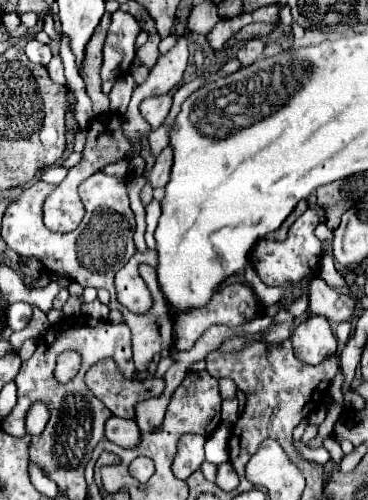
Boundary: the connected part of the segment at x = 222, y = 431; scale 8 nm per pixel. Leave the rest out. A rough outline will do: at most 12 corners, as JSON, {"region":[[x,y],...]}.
{"region":[[221,423],[205,443],[205,461],[229,461],[229,427]]}

